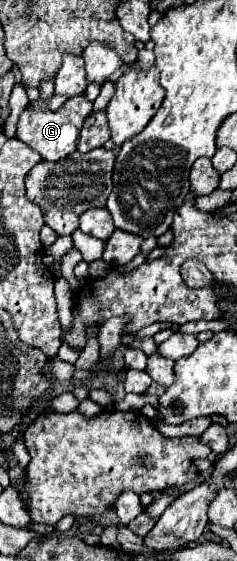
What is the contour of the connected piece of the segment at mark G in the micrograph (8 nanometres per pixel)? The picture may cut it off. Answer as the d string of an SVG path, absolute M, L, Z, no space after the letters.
M79 95L75 99L67 99L57 111L39 111L33 113L29 109L23 111L17 123L17 137L27 143L31 149L35 149L45 161L59 161L67 157L69 153L77 151L79 143L79 133L83 127L85 117L91 113L93 105L85 99L85 95Z

